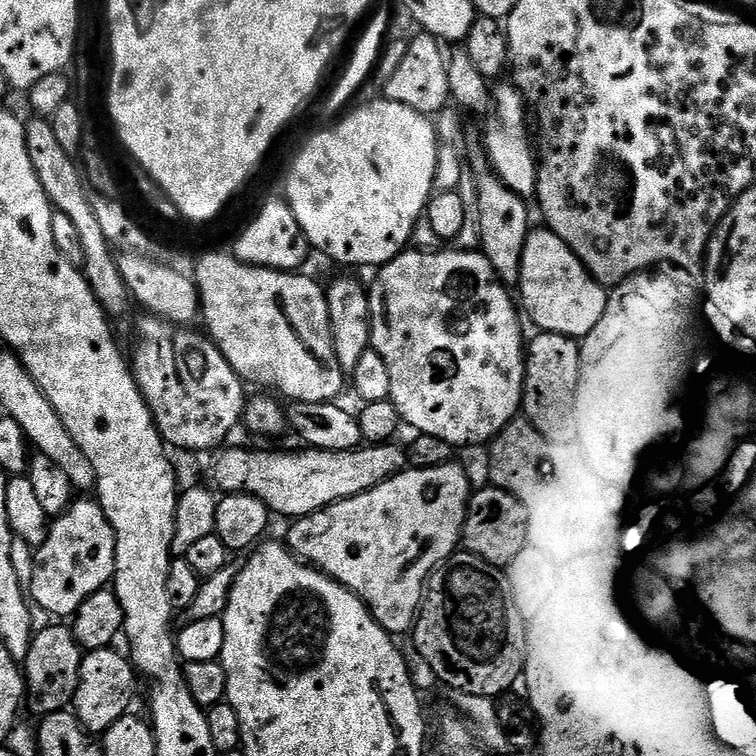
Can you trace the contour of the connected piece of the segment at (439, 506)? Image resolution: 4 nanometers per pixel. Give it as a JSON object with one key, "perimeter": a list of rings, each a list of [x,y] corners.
{"perimeter":[[[456,463],[429,468],[409,467],[354,498],[340,500],[314,514],[301,516],[288,532],[287,547],[304,563],[319,568],[331,580],[338,580],[351,590],[389,634],[407,633],[416,623],[428,577],[457,551],[462,540],[470,487],[463,466]]]}

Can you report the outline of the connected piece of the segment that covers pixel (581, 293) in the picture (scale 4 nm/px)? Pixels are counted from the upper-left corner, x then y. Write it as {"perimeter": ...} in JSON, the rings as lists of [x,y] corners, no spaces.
{"perimeter":[[[531,229],[523,246],[518,298],[539,331],[582,338],[598,324],[608,304],[607,289],[593,279],[580,259],[551,229]]]}

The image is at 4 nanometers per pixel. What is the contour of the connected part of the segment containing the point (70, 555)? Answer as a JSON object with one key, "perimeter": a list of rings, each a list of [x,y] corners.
{"perimeter":[[[92,498],[73,499],[72,503],[68,505],[67,510],[51,521],[47,538],[34,552],[35,564],[33,566],[33,584],[30,596],[38,606],[42,606],[43,610],[48,611],[52,618],[64,618],[60,616],[68,616],[67,618],[75,617],[77,610],[82,606],[82,602],[86,602],[86,598],[90,598],[93,594],[99,592],[101,588],[109,587],[113,583],[116,574],[116,532],[110,526],[106,514],[100,509],[99,503],[95,499],[88,499]]]}

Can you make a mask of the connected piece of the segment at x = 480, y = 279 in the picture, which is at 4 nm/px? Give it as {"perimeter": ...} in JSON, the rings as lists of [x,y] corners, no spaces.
{"perimeter":[[[405,250],[383,265],[375,273],[376,281],[368,288],[368,305],[372,321],[372,342],[370,347],[382,354],[382,362],[386,362],[386,370],[390,373],[390,399],[398,410],[401,421],[408,424],[417,433],[445,440],[447,444],[480,444],[499,436],[507,424],[517,419],[524,398],[524,362],[526,359],[526,340],[520,337],[520,318],[517,301],[507,287],[500,283],[494,266],[479,250],[453,250],[454,252],[412,252]]]}

